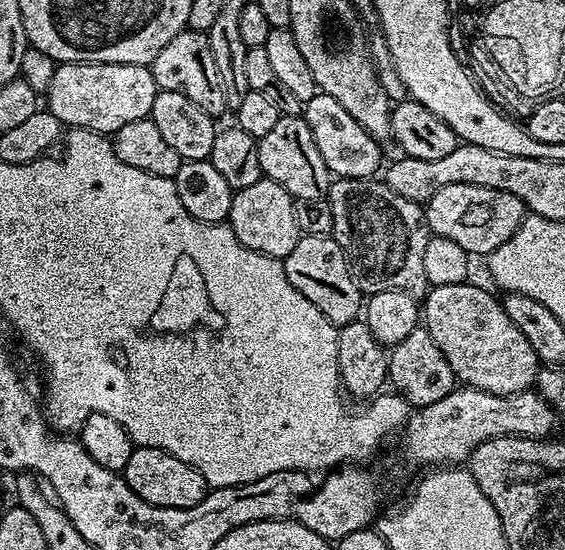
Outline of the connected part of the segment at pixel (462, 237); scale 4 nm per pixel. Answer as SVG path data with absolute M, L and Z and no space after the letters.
M471 184L444 186L444 190L436 190L436 194L432 194L432 198L424 205L426 227L431 233L457 242L475 257L485 257L504 246L504 242L508 242L508 238L516 234L520 222L527 214L526 207L520 202L520 198L516 198L516 194Z

